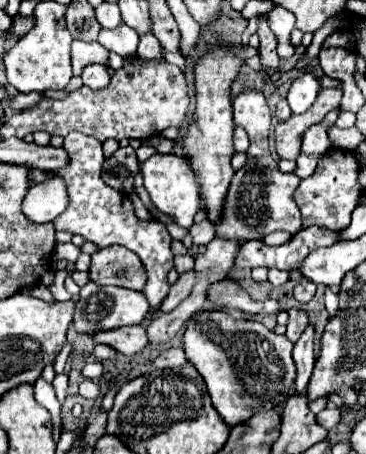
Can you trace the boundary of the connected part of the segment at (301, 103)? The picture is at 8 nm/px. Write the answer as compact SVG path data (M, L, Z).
M311 69L301 71L301 75L293 81L287 101L293 113L305 113L313 101L317 99L317 93L321 91L321 77L315 75Z

